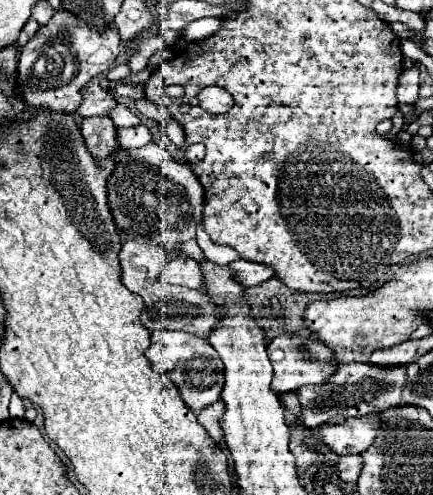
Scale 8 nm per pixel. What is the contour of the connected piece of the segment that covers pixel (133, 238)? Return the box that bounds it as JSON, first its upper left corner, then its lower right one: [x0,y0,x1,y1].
[119,230,225,338]

